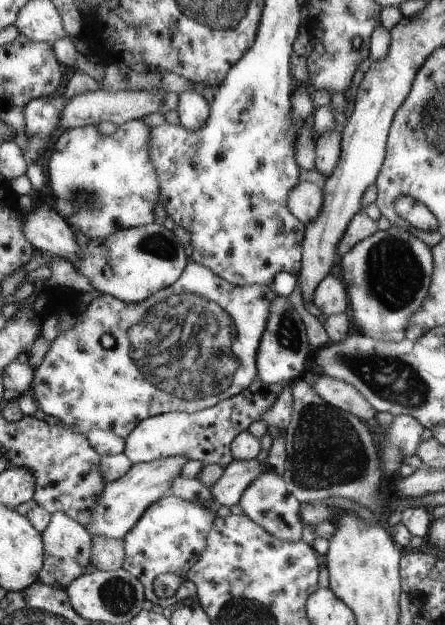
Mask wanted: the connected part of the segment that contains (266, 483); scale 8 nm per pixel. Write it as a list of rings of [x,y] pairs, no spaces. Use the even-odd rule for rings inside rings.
[[[268,471],[260,473],[242,492],[239,504],[248,518],[276,538],[289,543],[302,541],[303,523],[299,517],[302,502],[287,489],[282,476]]]

